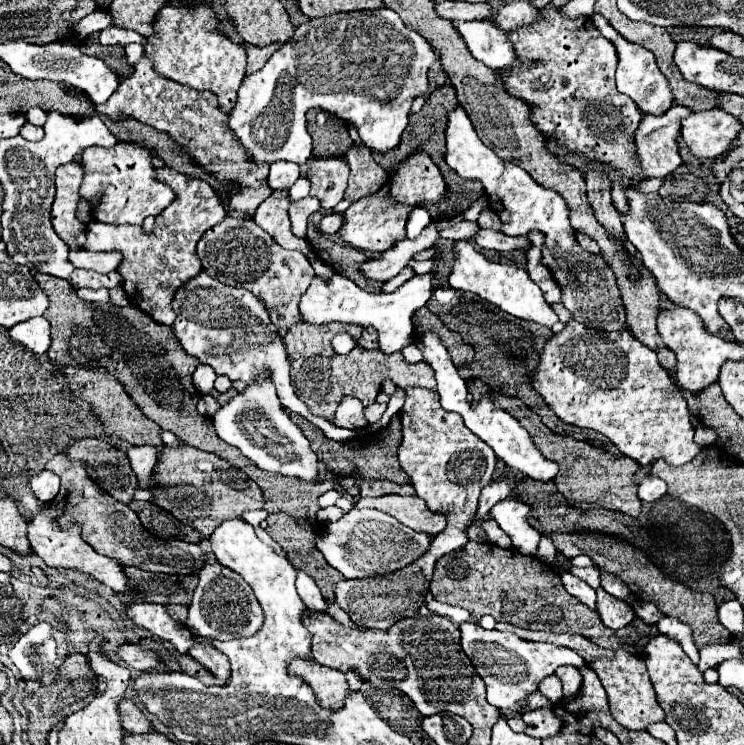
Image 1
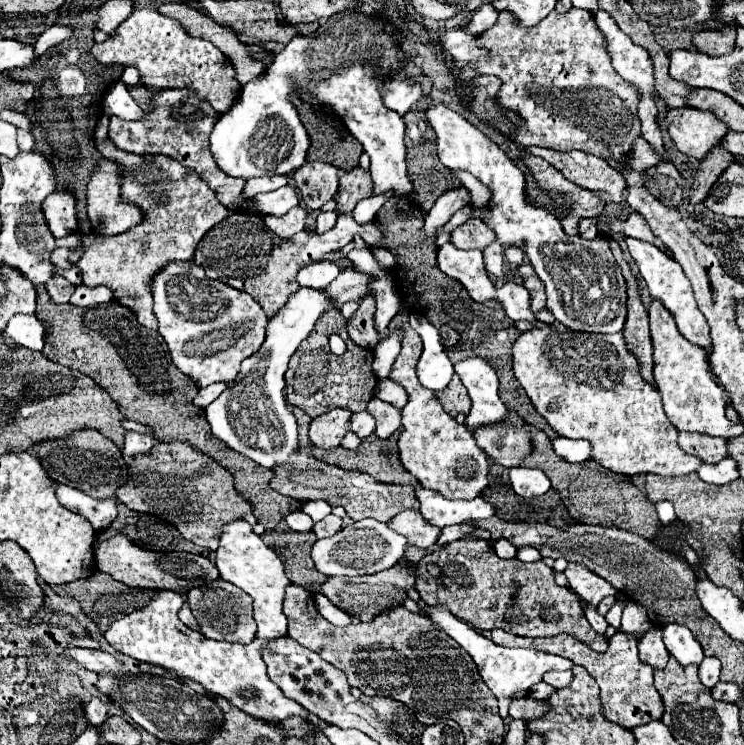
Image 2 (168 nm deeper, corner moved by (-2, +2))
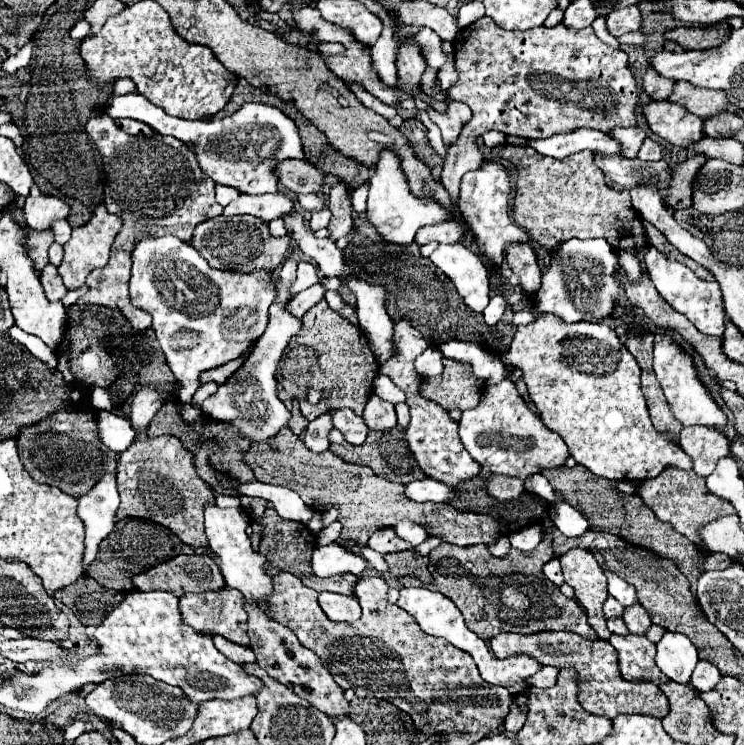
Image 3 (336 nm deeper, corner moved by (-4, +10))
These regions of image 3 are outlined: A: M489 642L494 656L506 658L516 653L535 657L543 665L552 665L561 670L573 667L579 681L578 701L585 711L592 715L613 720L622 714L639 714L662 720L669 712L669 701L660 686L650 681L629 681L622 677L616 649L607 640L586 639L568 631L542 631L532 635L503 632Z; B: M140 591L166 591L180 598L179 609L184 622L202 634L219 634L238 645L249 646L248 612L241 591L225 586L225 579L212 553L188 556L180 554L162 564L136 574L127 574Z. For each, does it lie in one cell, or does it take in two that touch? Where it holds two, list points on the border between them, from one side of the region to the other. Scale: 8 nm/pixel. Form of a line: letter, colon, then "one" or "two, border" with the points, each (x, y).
A: one
B: two, border (225, 586), (203, 592), (188, 592), (179, 597)

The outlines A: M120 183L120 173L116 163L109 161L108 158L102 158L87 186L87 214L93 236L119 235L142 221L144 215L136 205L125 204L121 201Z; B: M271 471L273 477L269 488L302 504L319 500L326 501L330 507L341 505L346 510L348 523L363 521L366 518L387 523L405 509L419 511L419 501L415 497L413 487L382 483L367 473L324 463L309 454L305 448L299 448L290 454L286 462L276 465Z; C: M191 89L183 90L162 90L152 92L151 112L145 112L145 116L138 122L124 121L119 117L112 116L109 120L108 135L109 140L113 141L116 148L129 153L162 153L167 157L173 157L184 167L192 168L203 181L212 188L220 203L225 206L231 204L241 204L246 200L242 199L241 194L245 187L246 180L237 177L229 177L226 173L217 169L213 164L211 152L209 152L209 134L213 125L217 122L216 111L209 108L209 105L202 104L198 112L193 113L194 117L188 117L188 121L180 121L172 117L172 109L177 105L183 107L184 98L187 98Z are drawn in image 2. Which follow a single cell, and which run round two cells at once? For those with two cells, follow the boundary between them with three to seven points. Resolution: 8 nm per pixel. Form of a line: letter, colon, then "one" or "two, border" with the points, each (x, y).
A: one
B: one
C: one

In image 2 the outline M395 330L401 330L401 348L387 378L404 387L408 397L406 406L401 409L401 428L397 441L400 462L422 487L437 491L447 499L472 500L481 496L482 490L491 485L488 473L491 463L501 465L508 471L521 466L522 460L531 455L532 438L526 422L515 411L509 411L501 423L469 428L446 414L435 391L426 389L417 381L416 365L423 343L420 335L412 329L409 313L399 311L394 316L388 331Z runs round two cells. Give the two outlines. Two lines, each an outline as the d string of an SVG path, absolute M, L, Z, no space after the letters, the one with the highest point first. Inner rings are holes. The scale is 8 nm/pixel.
M399 311L394 316L389 323L388 331L394 332L395 330L401 330L401 348L397 353L396 360L393 361L390 374L387 375L387 378L404 387L408 397L406 406L401 409L401 428L397 441L400 462L402 462L402 465L404 465L410 474L418 479L422 487L437 491L447 499L472 500L481 496L482 490L491 485L491 478L488 473L491 463L488 457L485 457L484 452L481 452L481 449L477 447L476 441L473 440L471 428L466 424L459 423L455 417L446 414L435 396L435 391L426 389L420 381L417 381L416 365L420 359L421 350L423 350L423 343L420 335L416 333L416 330L412 329L409 313Z
M509 411L501 423L471 428L471 431L477 447L490 463L501 465L506 471L521 466L522 460L533 451L527 424L515 411Z

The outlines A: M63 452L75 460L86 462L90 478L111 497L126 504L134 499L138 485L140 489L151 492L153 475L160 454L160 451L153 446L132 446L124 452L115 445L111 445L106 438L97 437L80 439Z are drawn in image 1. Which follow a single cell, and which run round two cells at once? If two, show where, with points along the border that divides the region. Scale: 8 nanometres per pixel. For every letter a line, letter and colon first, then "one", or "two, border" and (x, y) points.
A: two, border (126, 452), (125, 454), (138, 484)

